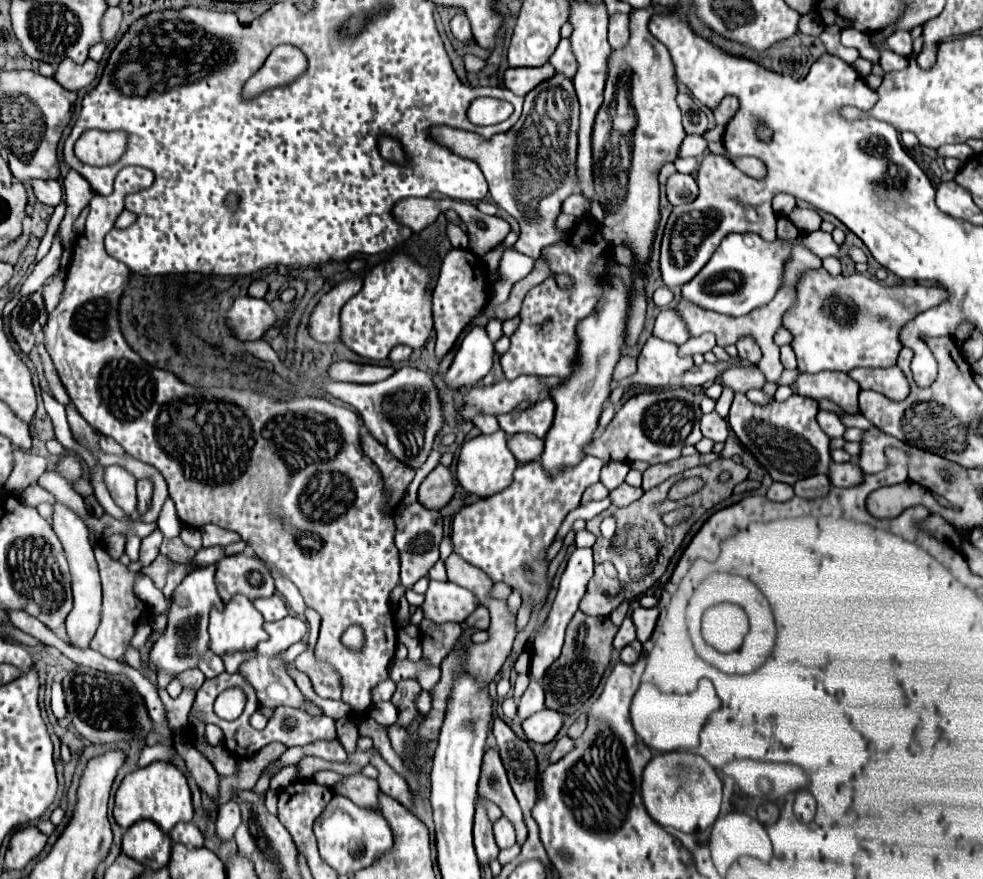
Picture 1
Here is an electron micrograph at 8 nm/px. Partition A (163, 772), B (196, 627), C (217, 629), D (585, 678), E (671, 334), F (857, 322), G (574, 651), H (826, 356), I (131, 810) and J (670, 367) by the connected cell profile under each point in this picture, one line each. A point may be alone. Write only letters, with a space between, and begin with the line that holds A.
A I
B
C
D G
E
F H
J

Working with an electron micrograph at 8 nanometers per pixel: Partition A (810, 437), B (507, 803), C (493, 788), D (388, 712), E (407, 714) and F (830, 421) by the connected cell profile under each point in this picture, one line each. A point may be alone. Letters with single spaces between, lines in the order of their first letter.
A
B C
D
E
F

